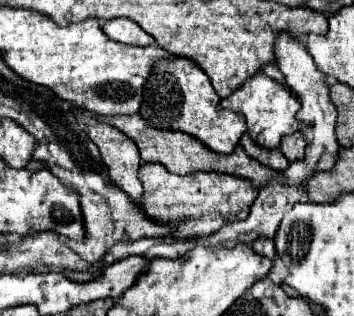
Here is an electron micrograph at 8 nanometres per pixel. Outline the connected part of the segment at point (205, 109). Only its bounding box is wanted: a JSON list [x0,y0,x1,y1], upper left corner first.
[139,57,247,153]

